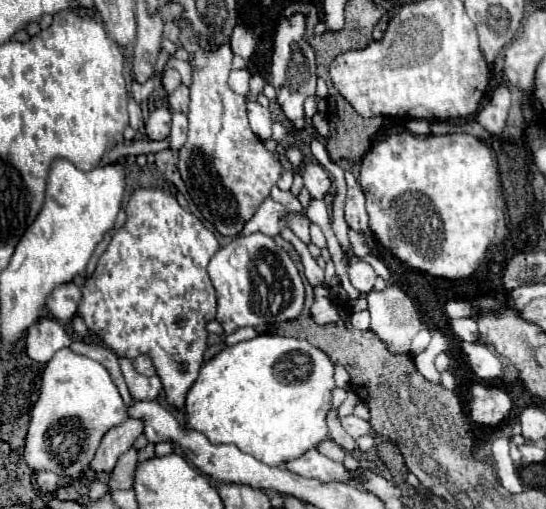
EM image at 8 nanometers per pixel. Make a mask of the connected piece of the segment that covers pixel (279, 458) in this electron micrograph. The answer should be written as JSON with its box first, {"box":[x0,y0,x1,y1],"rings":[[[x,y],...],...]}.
{"box":[186,335,334,467],"rings":[[[258,335],[222,349],[216,357],[202,365],[200,375],[186,397],[186,429],[200,431],[210,443],[240,445],[244,453],[256,457],[270,467],[282,467],[286,461],[304,455],[328,435],[326,413],[332,407],[334,363],[326,353],[308,341],[278,335]]]}

